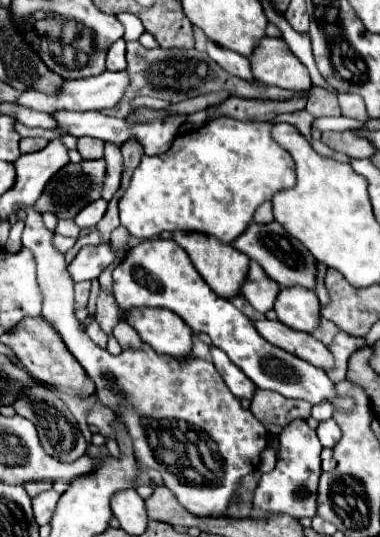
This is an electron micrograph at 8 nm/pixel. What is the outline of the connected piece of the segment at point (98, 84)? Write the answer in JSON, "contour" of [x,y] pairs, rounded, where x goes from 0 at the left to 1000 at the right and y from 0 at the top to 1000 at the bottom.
{"contour":[[[274,132],[274,136],[247,140],[247,143],[168,147],[163,158],[137,177],[121,177],[121,173],[105,173],[105,169],[63,169],[42,184],[42,196],[74,199],[74,203],[89,203],[89,207],[121,207],[121,210],[147,210],[147,207],[163,207],[163,203],[179,203],[179,207],[263,207],[263,203],[279,203],[279,199],[300,199],[321,184],[321,177],[332,169],[332,158],[337,158],[332,132],[311,132],[311,136]]]}

